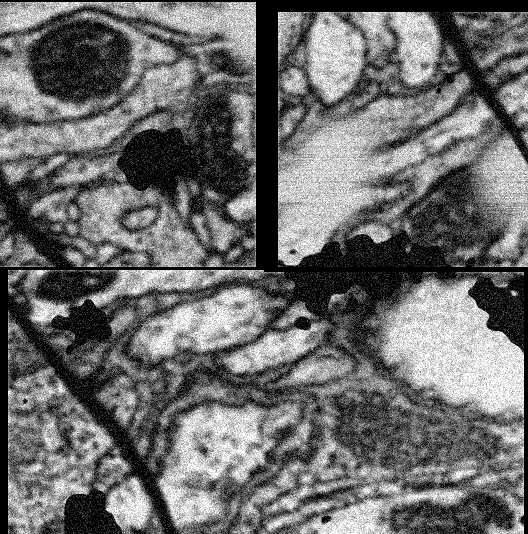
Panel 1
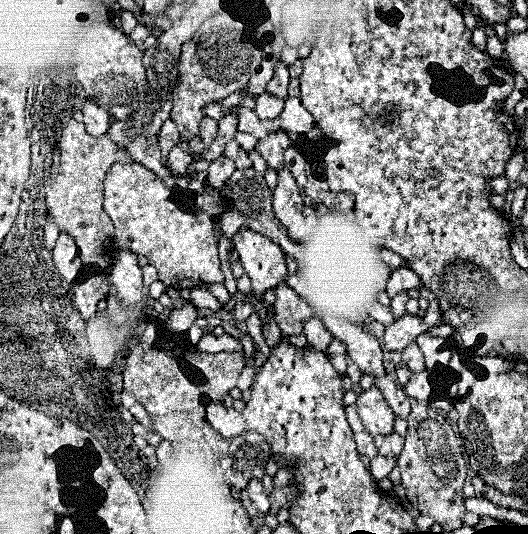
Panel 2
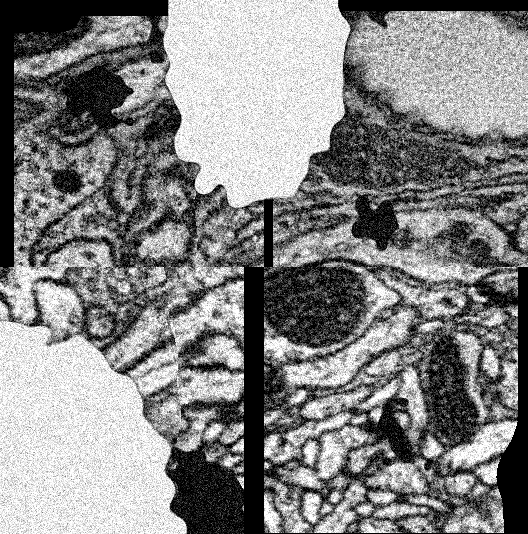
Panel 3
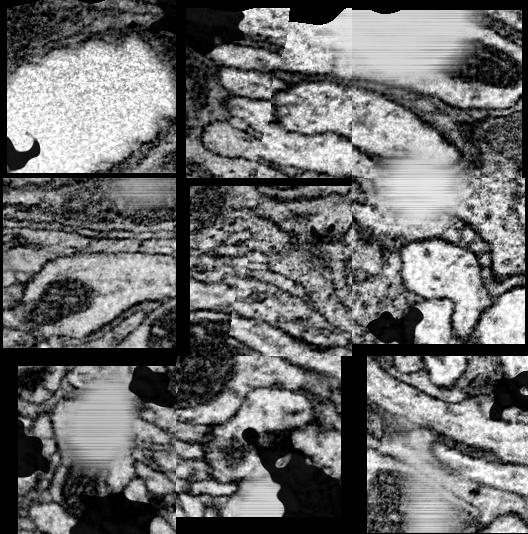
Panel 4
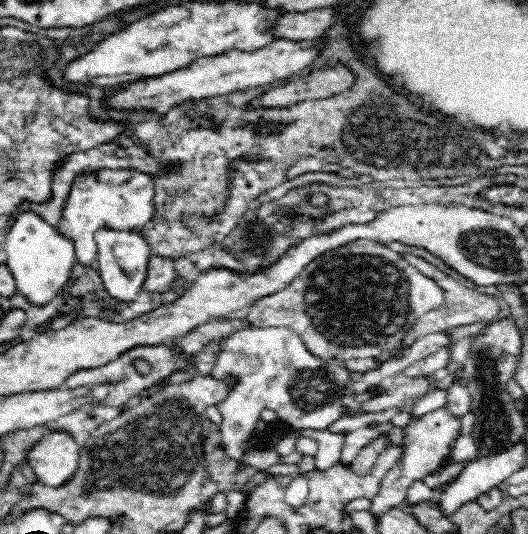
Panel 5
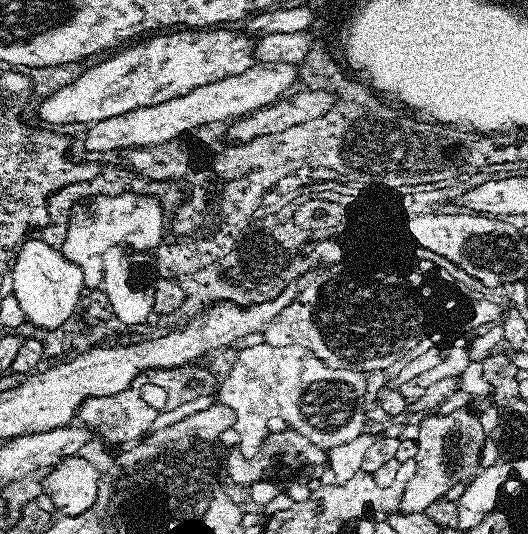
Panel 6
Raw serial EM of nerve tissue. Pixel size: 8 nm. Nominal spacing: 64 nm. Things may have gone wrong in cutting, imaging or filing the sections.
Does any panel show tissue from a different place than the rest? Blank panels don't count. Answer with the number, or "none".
2

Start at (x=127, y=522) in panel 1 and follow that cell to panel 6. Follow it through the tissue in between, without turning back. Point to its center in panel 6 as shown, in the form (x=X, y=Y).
(x=135, y=220)

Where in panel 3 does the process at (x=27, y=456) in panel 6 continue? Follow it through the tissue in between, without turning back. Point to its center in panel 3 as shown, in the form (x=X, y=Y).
(x=313, y=304)

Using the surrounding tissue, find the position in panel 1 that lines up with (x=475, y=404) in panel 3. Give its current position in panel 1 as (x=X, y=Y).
(x=246, y=158)

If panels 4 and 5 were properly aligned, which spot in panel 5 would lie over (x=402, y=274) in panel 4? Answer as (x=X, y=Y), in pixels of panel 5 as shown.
(x=145, y=210)

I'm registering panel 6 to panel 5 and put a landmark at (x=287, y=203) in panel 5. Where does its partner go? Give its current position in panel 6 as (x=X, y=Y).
(x=289, y=221)

